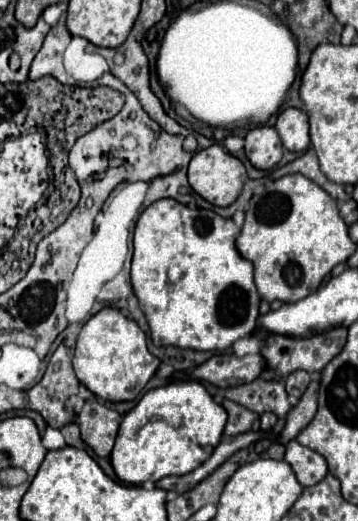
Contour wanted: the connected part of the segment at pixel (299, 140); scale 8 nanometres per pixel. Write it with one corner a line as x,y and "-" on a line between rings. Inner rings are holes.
289,107
279,113
275,125
281,143
289,151
305,151
309,145
309,123
307,115
301,109

